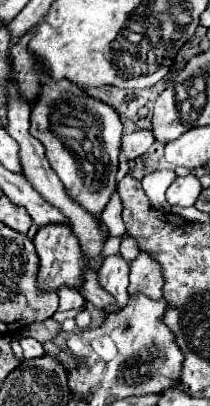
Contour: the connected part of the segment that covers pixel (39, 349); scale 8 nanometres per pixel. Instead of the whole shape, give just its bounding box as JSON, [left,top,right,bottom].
[21,337,45,359]

